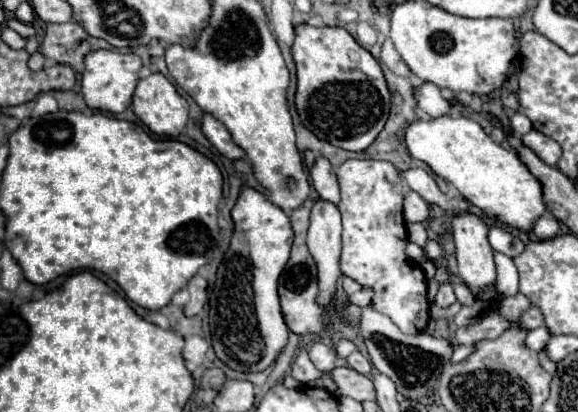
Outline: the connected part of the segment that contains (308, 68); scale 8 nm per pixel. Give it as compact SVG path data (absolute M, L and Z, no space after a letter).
M307 23L295 27L291 53L297 67L295 107L301 123L315 137L335 147L367 149L385 127L391 107L391 93L375 57L343 27L313 27Z

